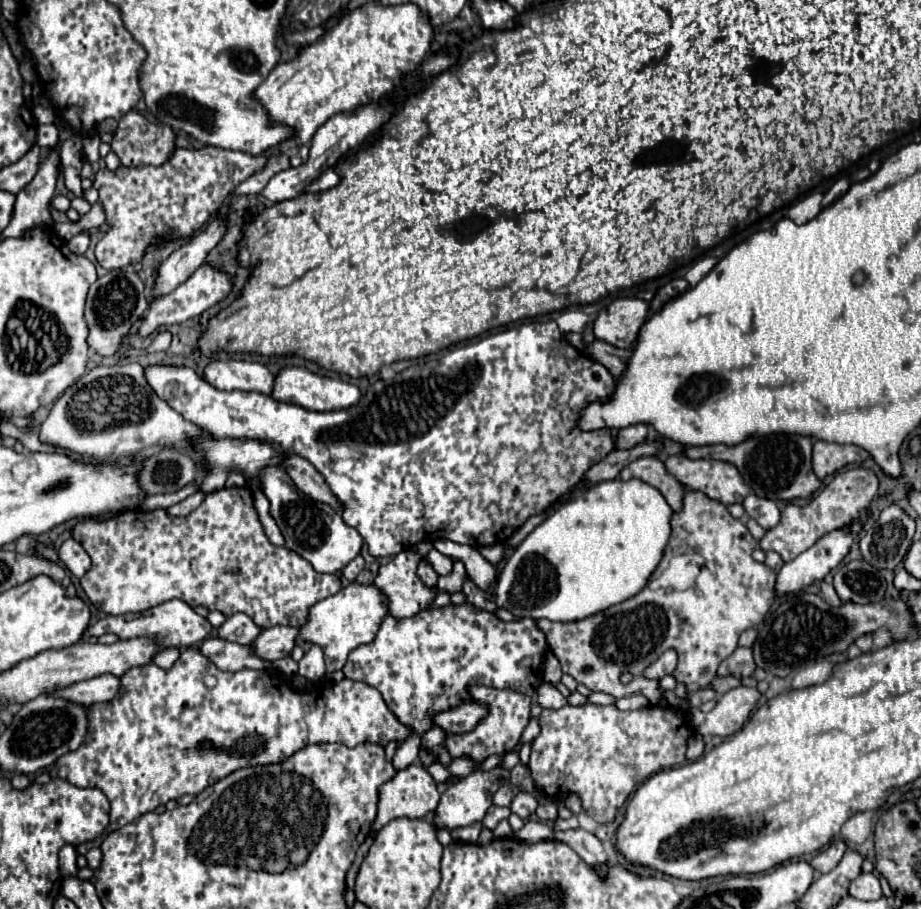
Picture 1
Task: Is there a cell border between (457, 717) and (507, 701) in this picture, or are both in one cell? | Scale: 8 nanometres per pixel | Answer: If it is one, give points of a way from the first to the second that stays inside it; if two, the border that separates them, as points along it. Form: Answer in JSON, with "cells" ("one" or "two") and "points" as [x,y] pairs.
{"cells":"two","points":[[446,733],[458,734],[469,732],[485,716],[487,707],[470,701]]}

